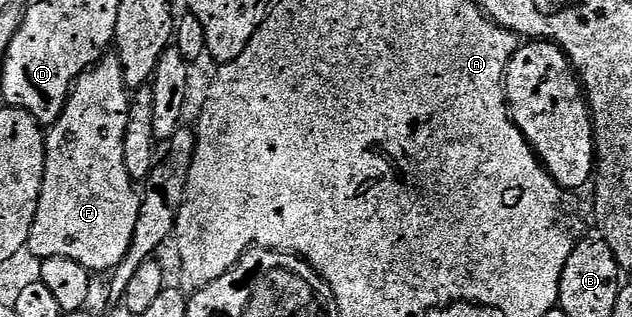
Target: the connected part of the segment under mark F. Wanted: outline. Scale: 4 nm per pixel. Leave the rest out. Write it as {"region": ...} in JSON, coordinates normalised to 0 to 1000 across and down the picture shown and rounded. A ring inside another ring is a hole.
{"region":[[[180,174],[160,177],[146,215],[138,218],[116,262],[101,347],[90,382],[81,385],[70,438],[70,549],[63,565],[57,675],[41,776],[55,808],[65,817],[117,817],[141,855],[177,855],[196,820],[209,767],[215,678],[222,662],[220,631],[203,612],[203,596],[196,587],[198,562],[191,546],[196,530],[195,438],[204,328],[206,293],[196,262],[190,192]]]}

